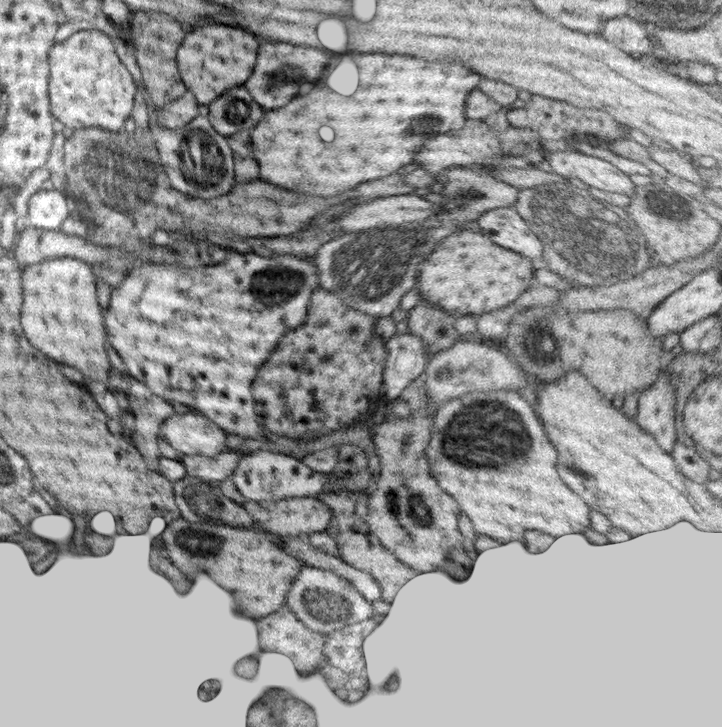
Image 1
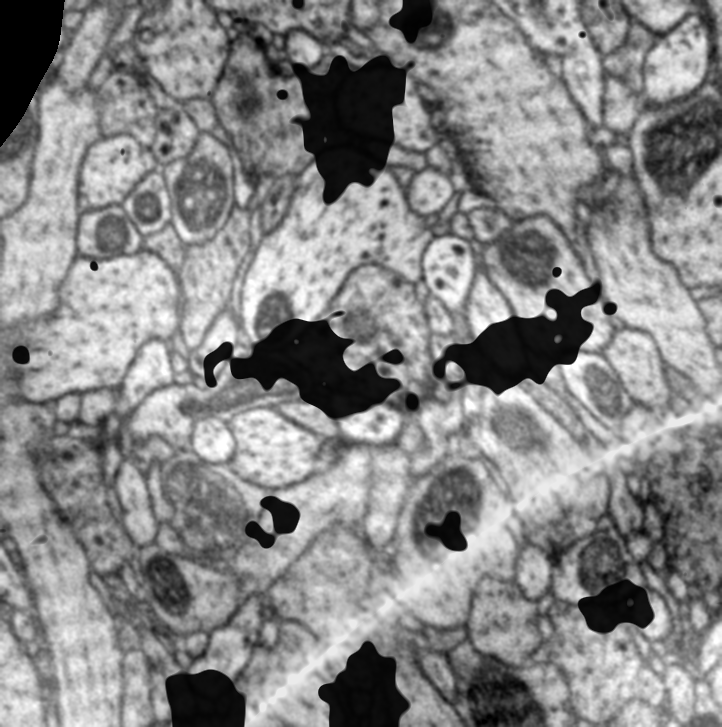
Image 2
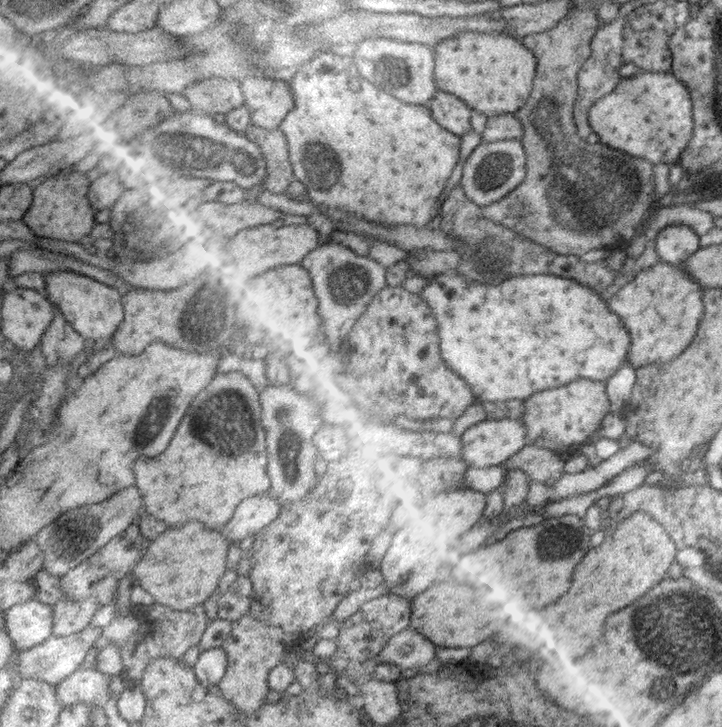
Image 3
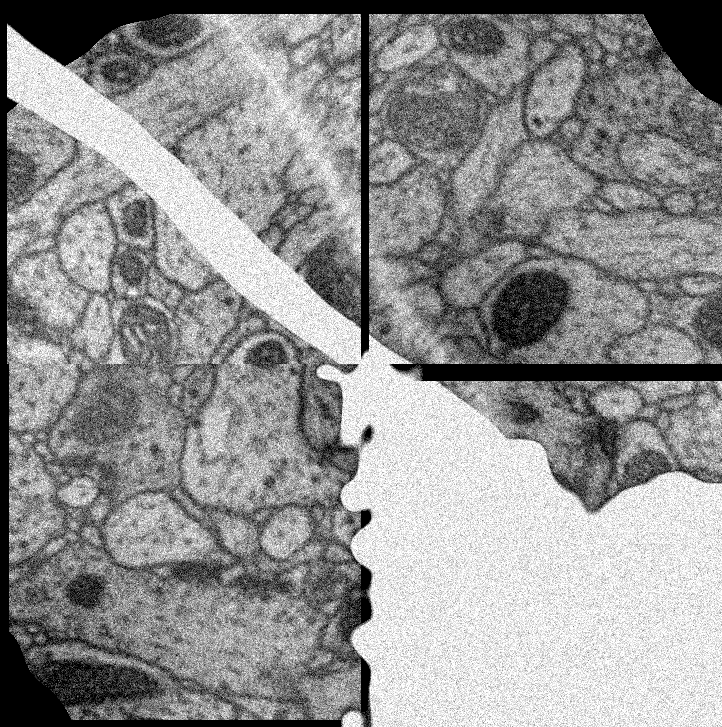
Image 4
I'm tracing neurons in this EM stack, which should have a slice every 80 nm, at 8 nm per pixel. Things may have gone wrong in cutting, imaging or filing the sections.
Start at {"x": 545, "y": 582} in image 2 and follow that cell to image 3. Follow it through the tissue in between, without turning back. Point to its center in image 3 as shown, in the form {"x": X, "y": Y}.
{"x": 257, "y": 512}

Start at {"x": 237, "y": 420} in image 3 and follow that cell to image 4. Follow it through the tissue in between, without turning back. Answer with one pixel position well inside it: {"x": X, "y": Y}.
{"x": 560, "y": 315}

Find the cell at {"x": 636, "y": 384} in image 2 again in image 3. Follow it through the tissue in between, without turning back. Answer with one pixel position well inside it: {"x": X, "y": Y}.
{"x": 451, "y": 615}

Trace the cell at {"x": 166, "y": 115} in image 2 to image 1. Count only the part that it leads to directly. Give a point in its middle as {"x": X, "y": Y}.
{"x": 179, "y": 113}

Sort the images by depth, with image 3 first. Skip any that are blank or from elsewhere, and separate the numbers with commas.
3, 1, 4, 2

